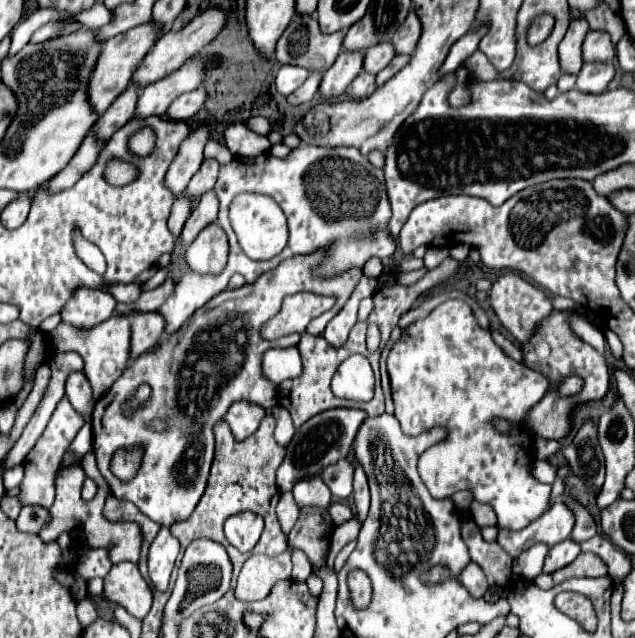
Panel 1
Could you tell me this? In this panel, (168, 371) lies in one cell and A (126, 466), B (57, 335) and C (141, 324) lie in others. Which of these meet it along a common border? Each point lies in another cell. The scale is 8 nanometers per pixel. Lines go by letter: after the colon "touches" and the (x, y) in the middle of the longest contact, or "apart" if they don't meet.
A: touches (136, 471)
B: touches (115, 381)
C: touches (149, 350)

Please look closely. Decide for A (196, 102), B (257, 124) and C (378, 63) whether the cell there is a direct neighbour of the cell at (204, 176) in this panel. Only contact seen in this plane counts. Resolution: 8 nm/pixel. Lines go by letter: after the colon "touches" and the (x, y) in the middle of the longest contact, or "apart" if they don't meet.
A: apart
B: apart
C: apart

